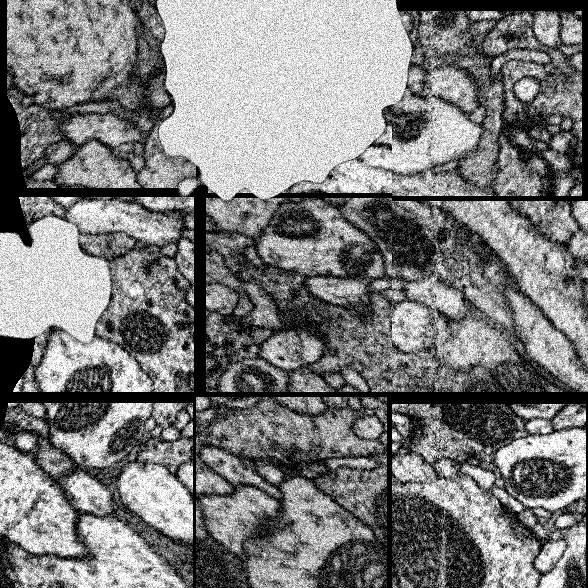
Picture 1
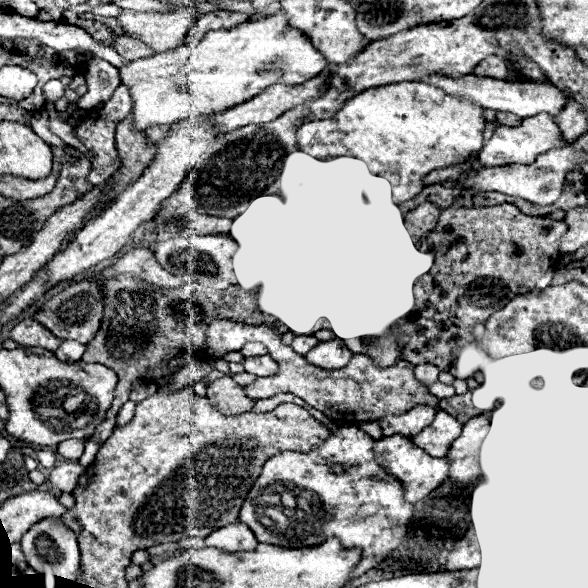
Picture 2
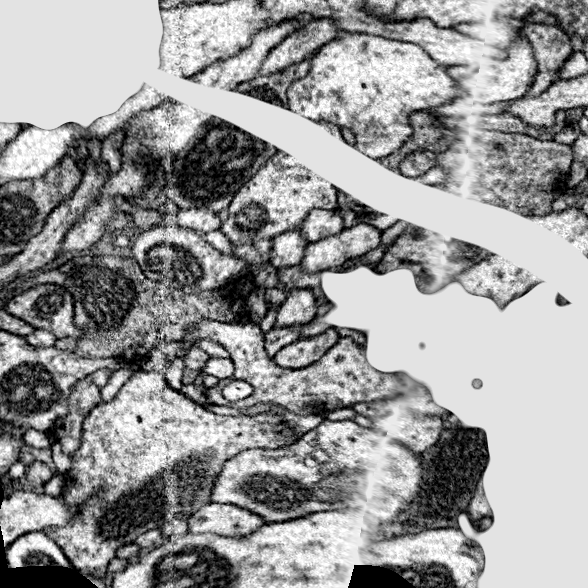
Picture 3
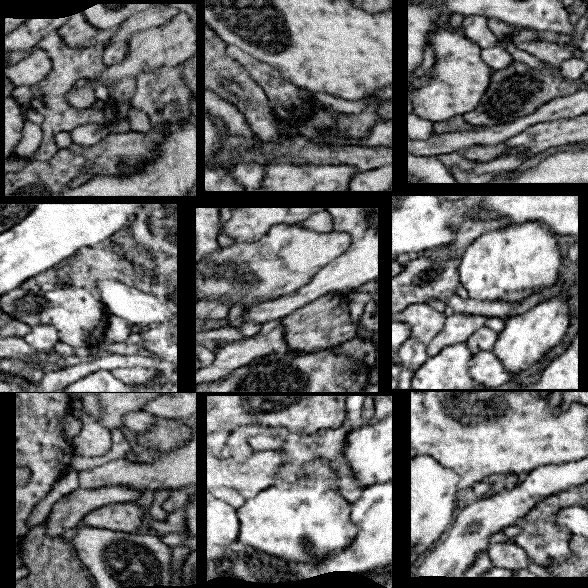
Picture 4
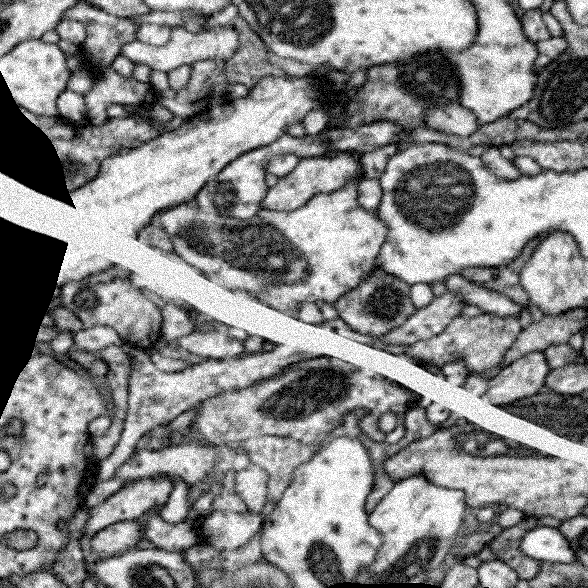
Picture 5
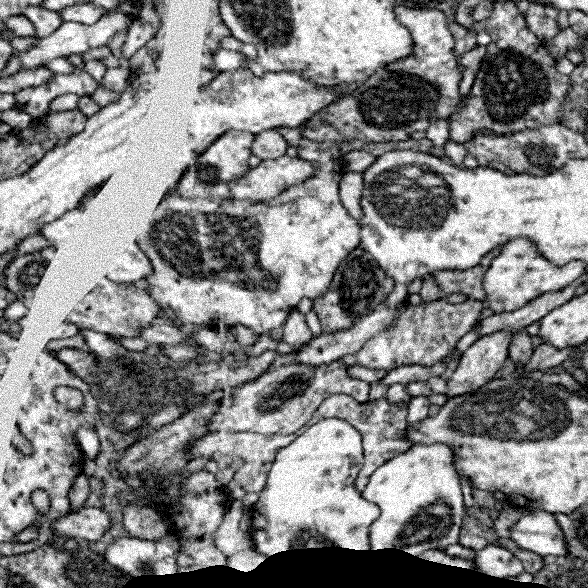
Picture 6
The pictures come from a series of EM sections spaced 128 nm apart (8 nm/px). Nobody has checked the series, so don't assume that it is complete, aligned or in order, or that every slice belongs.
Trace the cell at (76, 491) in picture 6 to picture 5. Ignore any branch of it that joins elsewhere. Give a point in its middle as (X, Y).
(100, 491)

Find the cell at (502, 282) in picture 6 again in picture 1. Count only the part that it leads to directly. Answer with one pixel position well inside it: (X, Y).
(99, 410)

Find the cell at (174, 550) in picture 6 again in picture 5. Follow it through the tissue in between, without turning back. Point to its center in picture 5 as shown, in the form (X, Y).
(153, 583)

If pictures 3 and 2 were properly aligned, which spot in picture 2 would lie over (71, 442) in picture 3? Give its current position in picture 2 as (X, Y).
(96, 448)

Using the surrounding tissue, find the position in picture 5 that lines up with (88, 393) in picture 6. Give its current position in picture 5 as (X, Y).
(115, 403)

